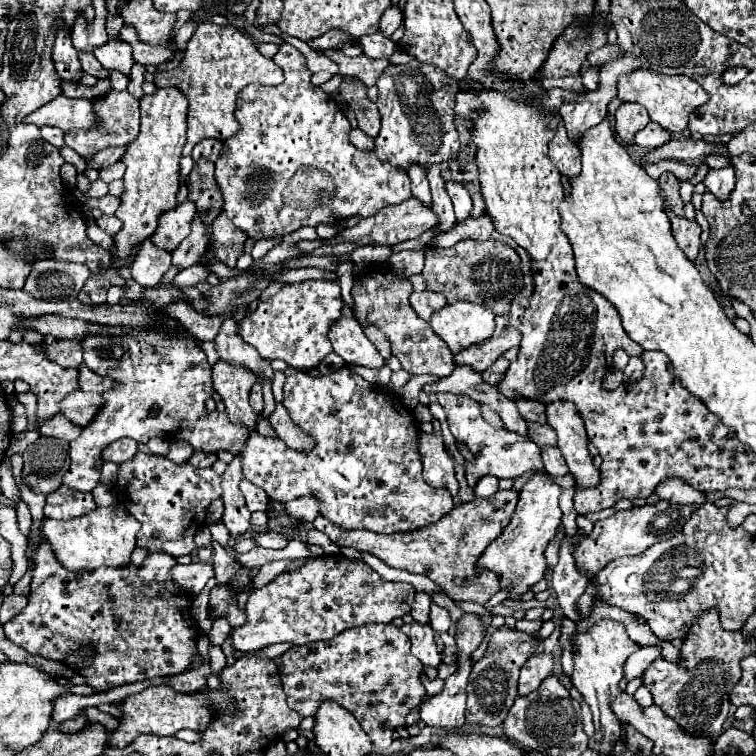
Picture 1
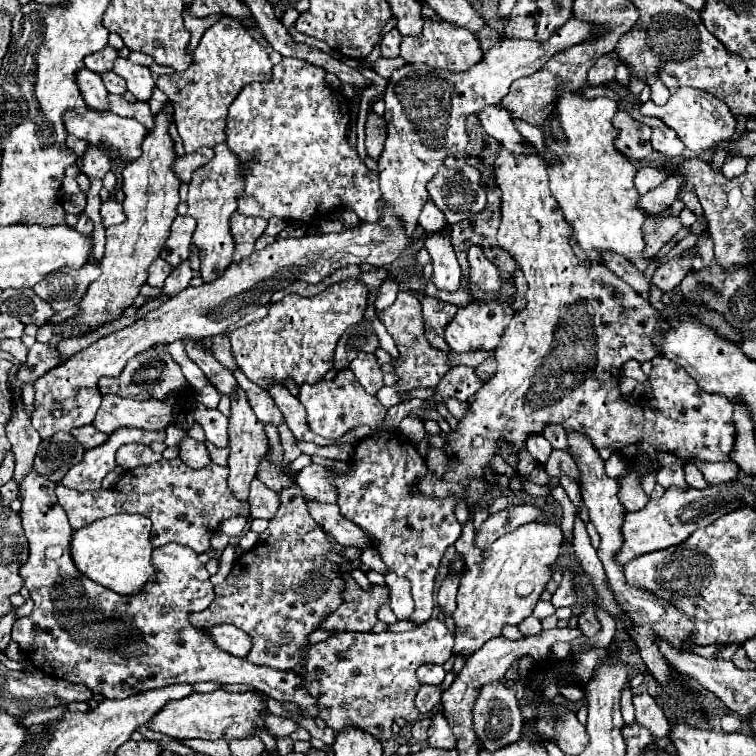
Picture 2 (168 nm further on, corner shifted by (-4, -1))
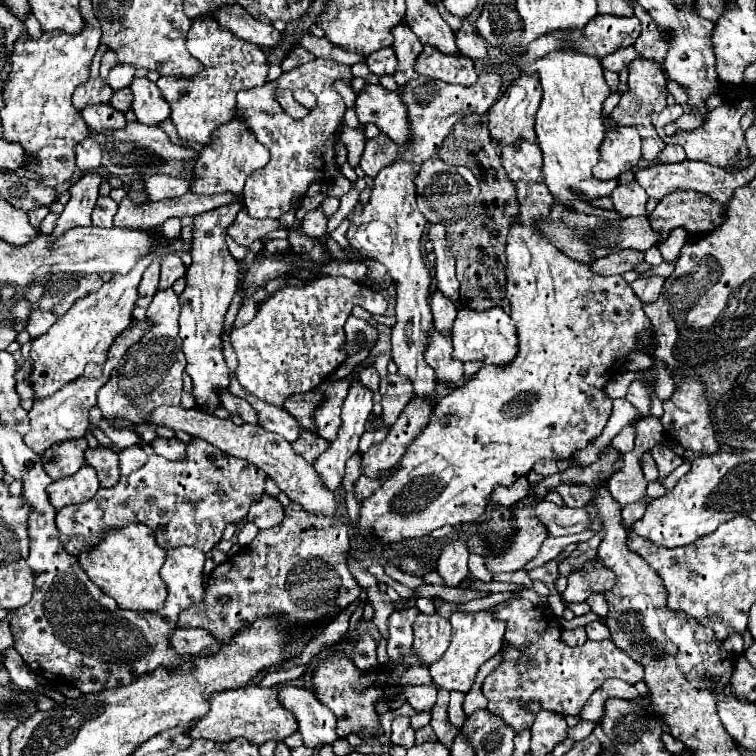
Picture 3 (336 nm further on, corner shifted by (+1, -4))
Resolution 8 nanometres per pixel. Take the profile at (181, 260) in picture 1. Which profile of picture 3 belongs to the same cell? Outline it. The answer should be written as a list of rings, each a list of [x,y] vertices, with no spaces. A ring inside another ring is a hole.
[[[174,290],[158,292],[146,312],[146,320],[152,322],[152,330],[140,338],[138,346],[128,348],[124,360],[120,360],[120,364],[112,370],[110,382],[98,390],[98,408],[102,410],[102,418],[130,422],[132,430],[146,442],[156,438],[156,430],[150,424],[152,410],[162,404],[180,404],[186,358],[178,336],[178,316],[180,302]]]

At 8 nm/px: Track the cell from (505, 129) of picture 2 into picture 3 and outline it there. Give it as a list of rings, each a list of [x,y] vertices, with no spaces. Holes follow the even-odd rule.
[[[522,142],[522,146],[500,146],[502,150],[502,166],[508,178],[516,182],[544,182],[544,174],[540,170],[542,154],[540,146],[534,142]]]

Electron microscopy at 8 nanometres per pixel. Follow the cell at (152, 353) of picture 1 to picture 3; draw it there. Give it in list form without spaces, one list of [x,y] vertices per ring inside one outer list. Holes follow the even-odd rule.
[[[84,466],[80,468],[76,474],[68,476],[68,478],[60,478],[60,480],[54,480],[50,486],[48,486],[48,500],[50,504],[60,510],[64,506],[70,506],[70,504],[80,504],[80,502],[86,502],[90,500],[96,490],[100,488],[98,484],[98,476],[94,472],[92,466]]]

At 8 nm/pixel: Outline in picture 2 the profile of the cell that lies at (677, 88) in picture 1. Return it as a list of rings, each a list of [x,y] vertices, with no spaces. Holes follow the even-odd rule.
[[[679,87],[665,105],[655,105],[653,101],[641,103],[639,111],[649,117],[659,117],[663,123],[667,123],[679,139],[685,143],[687,149],[701,153],[701,151],[711,151],[717,141],[727,141],[733,137],[737,121],[731,115],[729,107],[721,103],[715,95],[709,95],[707,91],[693,91],[693,87]]]

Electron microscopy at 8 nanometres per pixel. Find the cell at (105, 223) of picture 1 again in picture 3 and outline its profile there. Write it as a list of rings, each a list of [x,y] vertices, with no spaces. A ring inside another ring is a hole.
[[[100,196],[92,212],[92,224],[100,228],[110,228],[116,210],[118,210],[118,204],[110,196]]]

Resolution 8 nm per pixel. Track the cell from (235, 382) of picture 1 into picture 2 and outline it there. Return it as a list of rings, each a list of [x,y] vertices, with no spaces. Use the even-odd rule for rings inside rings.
[[[239,389],[231,397],[231,415],[229,415],[229,489],[239,501],[247,501],[249,495],[249,483],[255,479],[255,471],[259,465],[261,455],[267,451],[267,435],[265,425],[253,415],[253,409],[249,407],[249,401],[245,399],[245,393]]]

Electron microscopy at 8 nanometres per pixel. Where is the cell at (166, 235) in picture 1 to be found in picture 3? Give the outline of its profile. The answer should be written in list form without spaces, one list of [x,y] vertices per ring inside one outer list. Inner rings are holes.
[[[164,254],[162,258],[162,274],[158,282],[158,290],[168,290],[180,276],[186,274],[182,260],[176,254]]]

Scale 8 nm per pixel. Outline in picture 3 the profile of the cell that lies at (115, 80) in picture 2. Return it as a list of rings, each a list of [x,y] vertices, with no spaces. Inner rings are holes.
[[[124,88],[124,90],[120,90],[120,92],[116,92],[114,96],[112,96],[112,102],[110,102],[116,110],[120,110],[120,112],[128,112],[130,110],[130,106],[132,106],[132,90],[130,88]]]

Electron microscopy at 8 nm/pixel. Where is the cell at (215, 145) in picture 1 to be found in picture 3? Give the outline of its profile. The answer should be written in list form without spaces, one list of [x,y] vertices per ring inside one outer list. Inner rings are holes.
[[[154,174],[152,178],[144,178],[144,188],[148,194],[148,200],[158,202],[166,198],[178,198],[190,190],[188,178],[174,178],[174,176],[162,176]]]

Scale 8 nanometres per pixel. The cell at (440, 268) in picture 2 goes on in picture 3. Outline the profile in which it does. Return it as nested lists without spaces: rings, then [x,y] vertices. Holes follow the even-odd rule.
[[[434,292],[432,294],[432,314],[434,314],[434,326],[436,330],[442,330],[442,334],[450,334],[452,330],[452,322],[456,320],[456,308],[452,304],[452,300],[448,300],[442,292]]]

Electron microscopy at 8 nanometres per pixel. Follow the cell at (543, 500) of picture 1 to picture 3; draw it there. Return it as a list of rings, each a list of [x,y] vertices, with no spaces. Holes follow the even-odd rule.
[[[484,610],[474,612],[474,614],[472,612],[454,612],[450,616],[450,622],[452,622],[450,646],[438,662],[432,662],[432,666],[428,666],[428,670],[430,670],[432,680],[438,684],[438,688],[444,688],[448,692],[456,690],[456,692],[468,694],[480,666],[500,652],[502,642],[504,642],[506,624],[494,620],[492,614],[488,614]]]

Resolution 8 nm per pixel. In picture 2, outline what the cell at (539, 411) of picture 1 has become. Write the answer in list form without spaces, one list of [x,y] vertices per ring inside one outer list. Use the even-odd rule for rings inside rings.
[[[545,425],[543,427],[543,437],[553,445],[553,447],[557,447],[557,449],[565,449],[567,451],[567,439],[565,439],[565,429],[561,427],[561,425]]]

